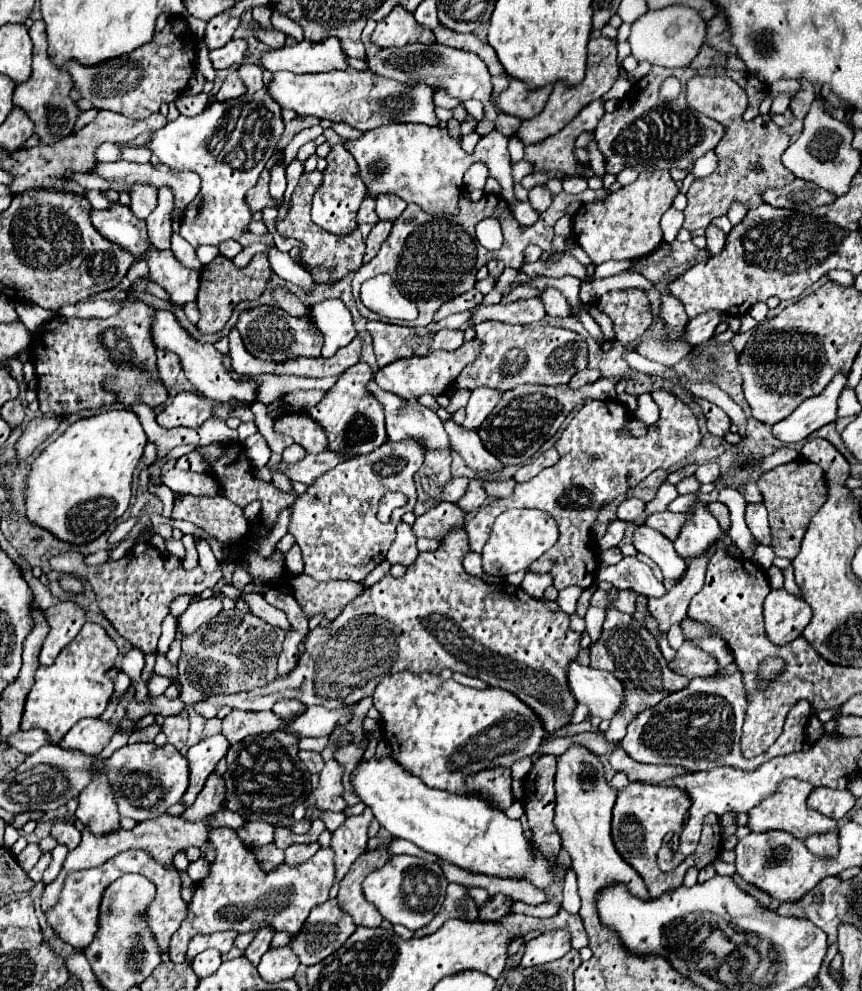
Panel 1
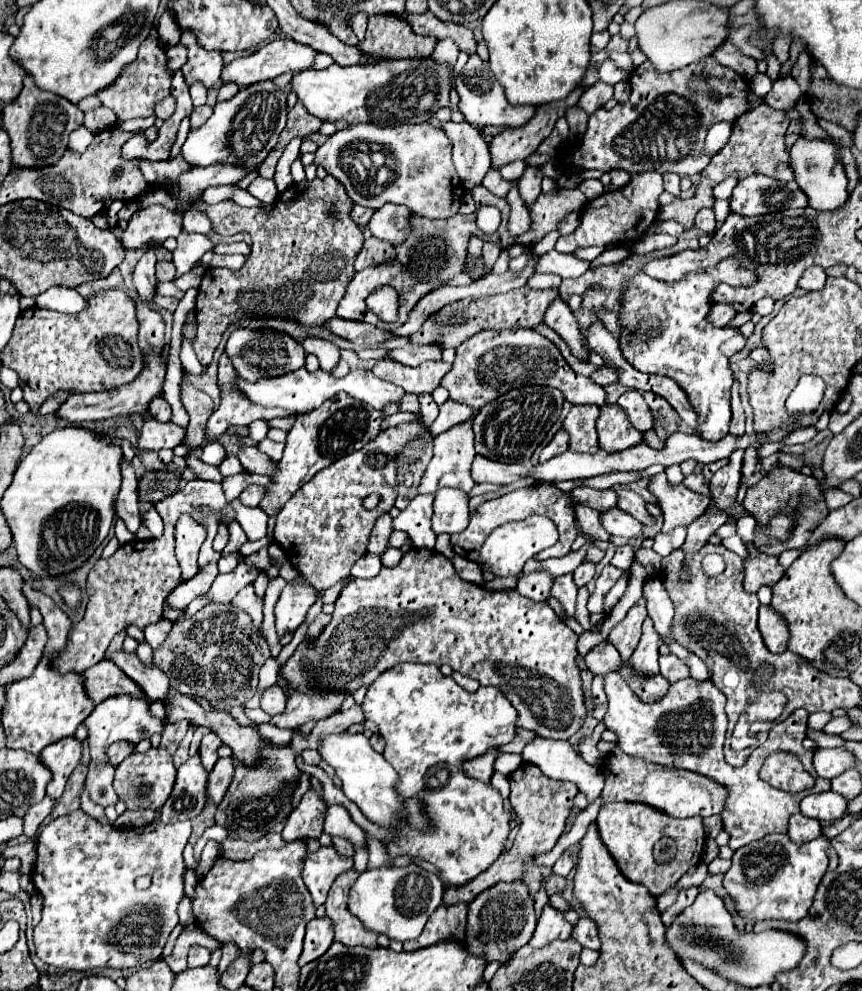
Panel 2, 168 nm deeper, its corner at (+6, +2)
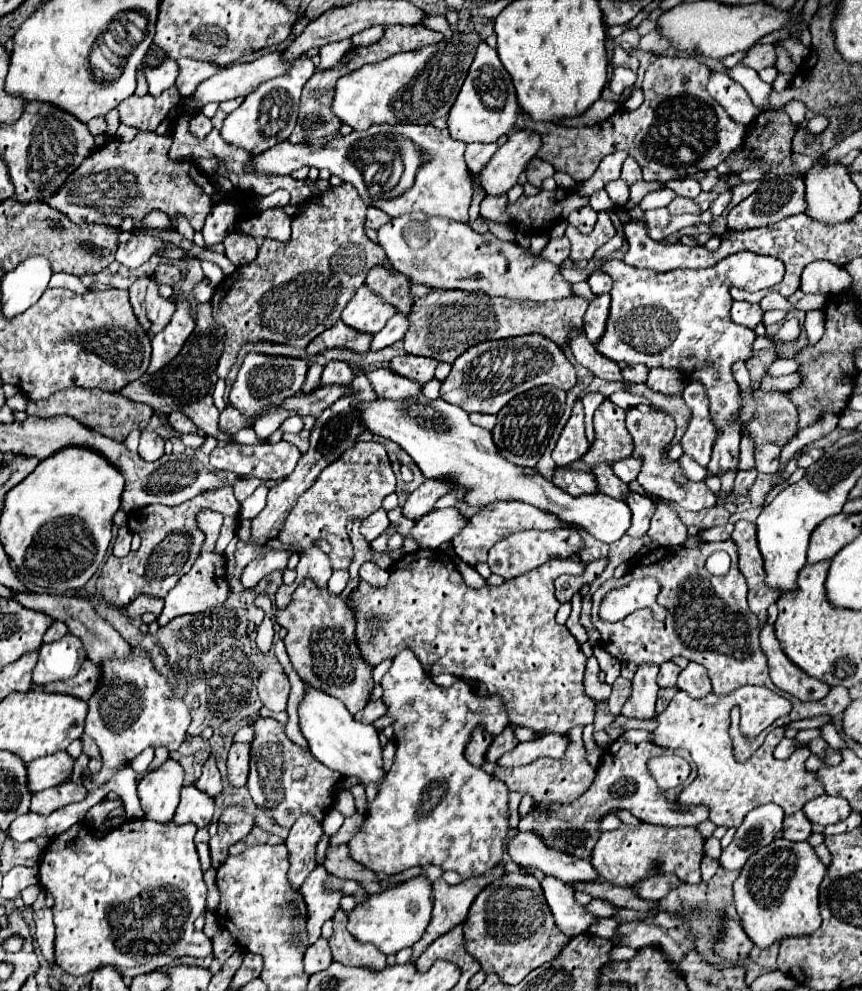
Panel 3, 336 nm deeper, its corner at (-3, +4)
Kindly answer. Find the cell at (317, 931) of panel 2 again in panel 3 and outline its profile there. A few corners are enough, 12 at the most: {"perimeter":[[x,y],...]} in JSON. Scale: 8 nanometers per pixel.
{"perimeter":[[325,937],[305,953],[305,971],[327,969],[333,955]]}

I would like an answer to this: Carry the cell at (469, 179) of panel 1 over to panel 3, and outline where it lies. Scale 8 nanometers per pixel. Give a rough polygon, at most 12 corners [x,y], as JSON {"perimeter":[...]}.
{"perimeter":[[469,143],[465,163],[481,173],[497,151],[497,143]]}

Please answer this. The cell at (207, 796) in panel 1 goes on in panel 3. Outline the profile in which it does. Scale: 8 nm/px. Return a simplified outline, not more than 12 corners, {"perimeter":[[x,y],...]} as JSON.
{"perimeter":[[249,743],[229,751],[227,779],[243,787],[249,775]]}

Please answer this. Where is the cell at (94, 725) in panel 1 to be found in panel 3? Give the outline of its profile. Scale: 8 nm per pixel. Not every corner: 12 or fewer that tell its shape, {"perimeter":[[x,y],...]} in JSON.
{"perimeter":[[67,751],[33,759],[29,791],[61,785],[73,771]]}

